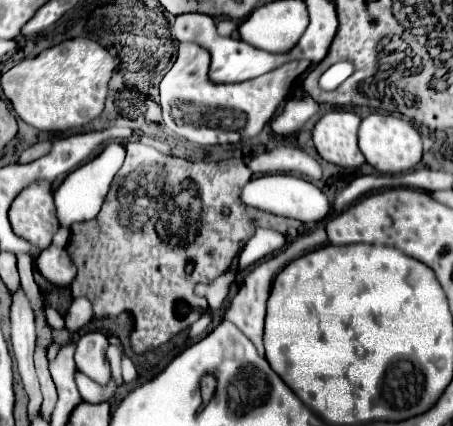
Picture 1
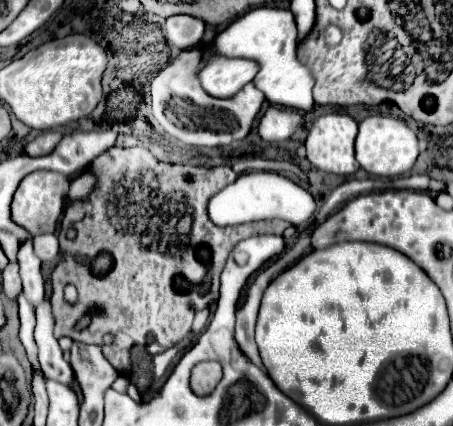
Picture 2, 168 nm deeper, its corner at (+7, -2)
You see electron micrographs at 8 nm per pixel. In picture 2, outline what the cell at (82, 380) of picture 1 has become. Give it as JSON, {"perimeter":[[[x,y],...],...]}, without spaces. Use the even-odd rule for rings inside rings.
{"perimeter":[[[44,300],[36,308],[36,332],[34,332],[38,350],[40,350],[40,364],[42,364],[46,378],[52,378],[52,380],[58,380],[58,382],[70,386],[74,380],[74,372],[72,372],[70,364],[62,358],[62,350],[60,350],[58,340],[54,338],[52,330],[54,330],[52,306],[50,306],[50,300]]]}

